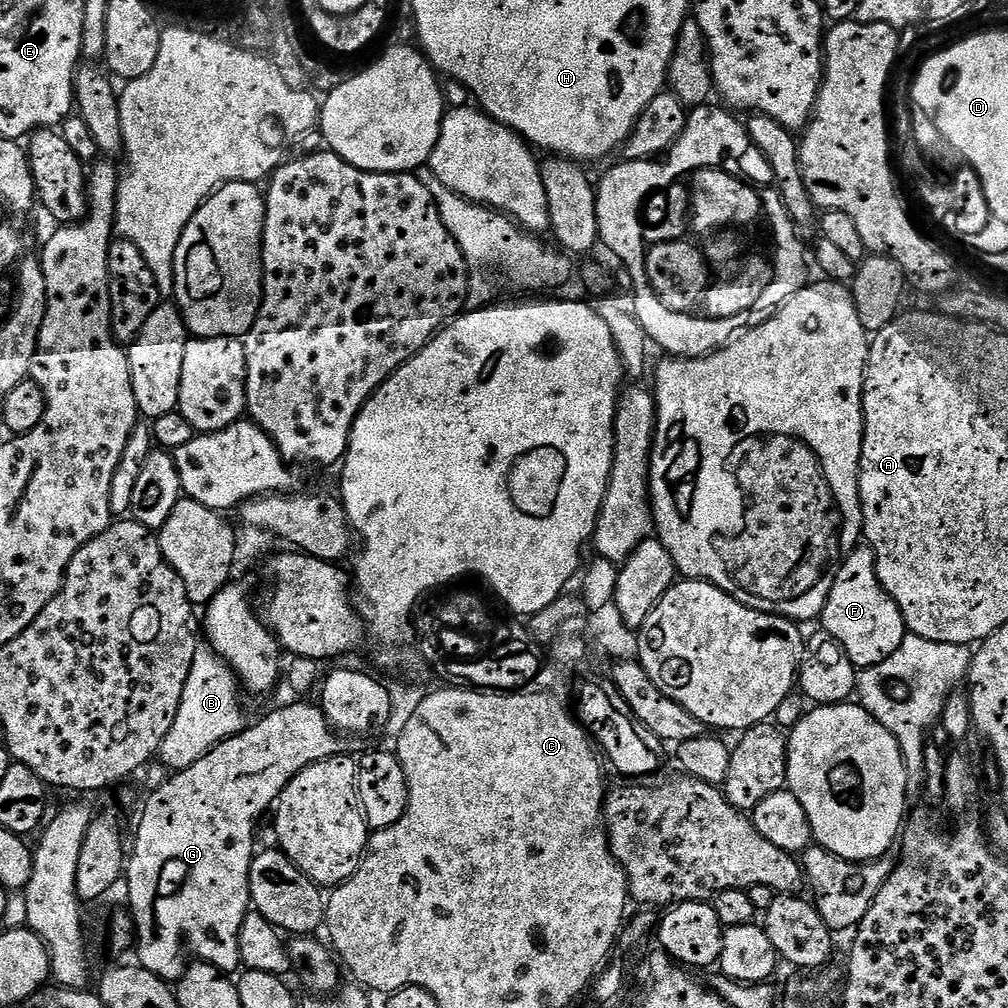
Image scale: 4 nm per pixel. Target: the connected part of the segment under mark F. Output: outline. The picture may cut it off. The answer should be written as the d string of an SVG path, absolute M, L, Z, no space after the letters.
M857 546L846 562L842 562L838 578L834 578L834 586L826 598L823 620L823 631L829 632L845 647L850 662L857 670L886 662L886 658L890 658L890 654L902 646L906 635L904 619L888 591L880 585L874 549Z

